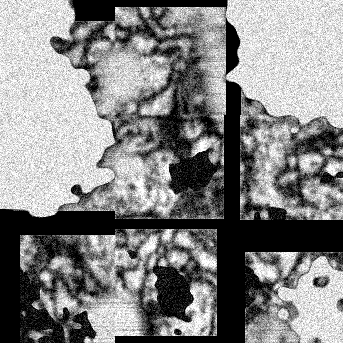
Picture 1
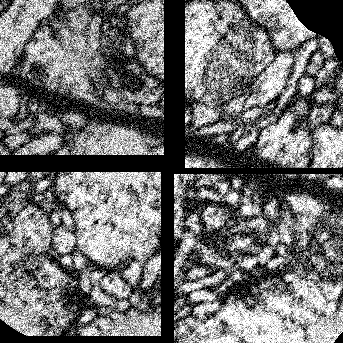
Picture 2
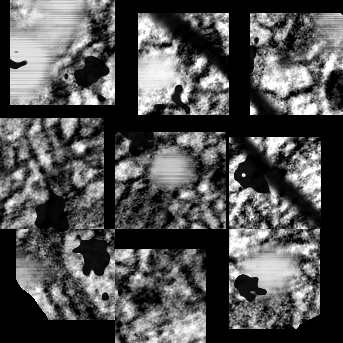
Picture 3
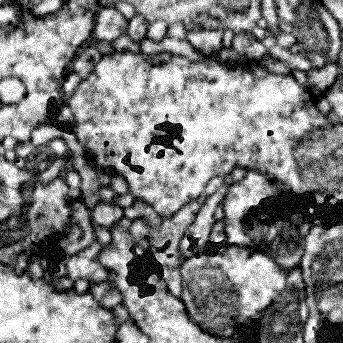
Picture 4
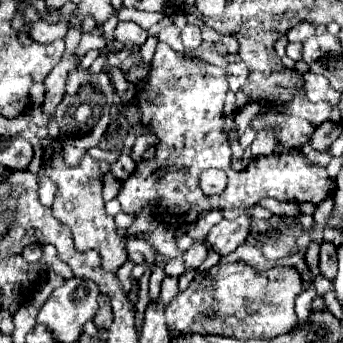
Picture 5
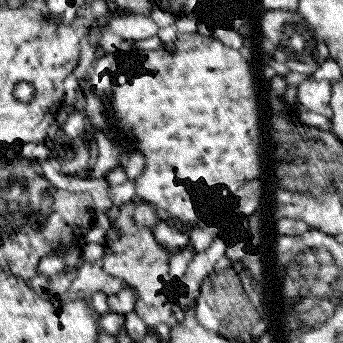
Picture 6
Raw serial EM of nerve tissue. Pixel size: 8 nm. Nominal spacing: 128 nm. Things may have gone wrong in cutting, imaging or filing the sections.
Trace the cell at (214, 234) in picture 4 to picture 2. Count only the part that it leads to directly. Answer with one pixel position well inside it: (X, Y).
(200, 114)

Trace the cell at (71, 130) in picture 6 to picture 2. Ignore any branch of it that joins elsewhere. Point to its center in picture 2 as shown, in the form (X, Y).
(197, 271)

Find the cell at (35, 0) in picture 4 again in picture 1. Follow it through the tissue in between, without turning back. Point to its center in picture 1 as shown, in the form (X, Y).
(180, 11)

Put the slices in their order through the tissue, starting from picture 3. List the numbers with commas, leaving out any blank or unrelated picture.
3, 1, 5, 2, 6, 4

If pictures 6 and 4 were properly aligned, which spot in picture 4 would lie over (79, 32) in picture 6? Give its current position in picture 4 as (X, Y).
(67, 32)

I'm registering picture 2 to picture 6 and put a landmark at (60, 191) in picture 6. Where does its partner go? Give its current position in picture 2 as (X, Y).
(294, 213)

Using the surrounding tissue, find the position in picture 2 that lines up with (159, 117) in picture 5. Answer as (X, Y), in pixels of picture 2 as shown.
(143, 194)

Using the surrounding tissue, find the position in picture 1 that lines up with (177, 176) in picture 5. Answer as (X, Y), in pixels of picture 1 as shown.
(82, 296)

